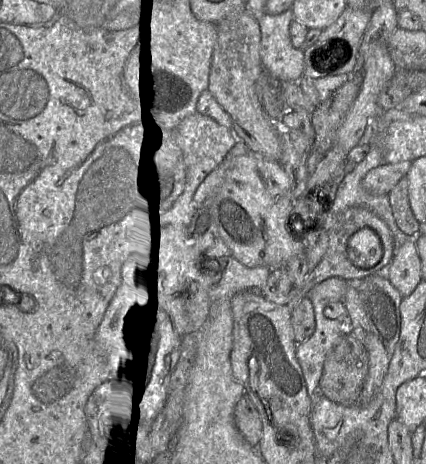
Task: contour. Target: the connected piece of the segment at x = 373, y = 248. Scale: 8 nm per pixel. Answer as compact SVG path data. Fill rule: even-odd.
M370 228L357 231L348 241L350 262L360 269L374 267L383 256L383 245L378 234Z

